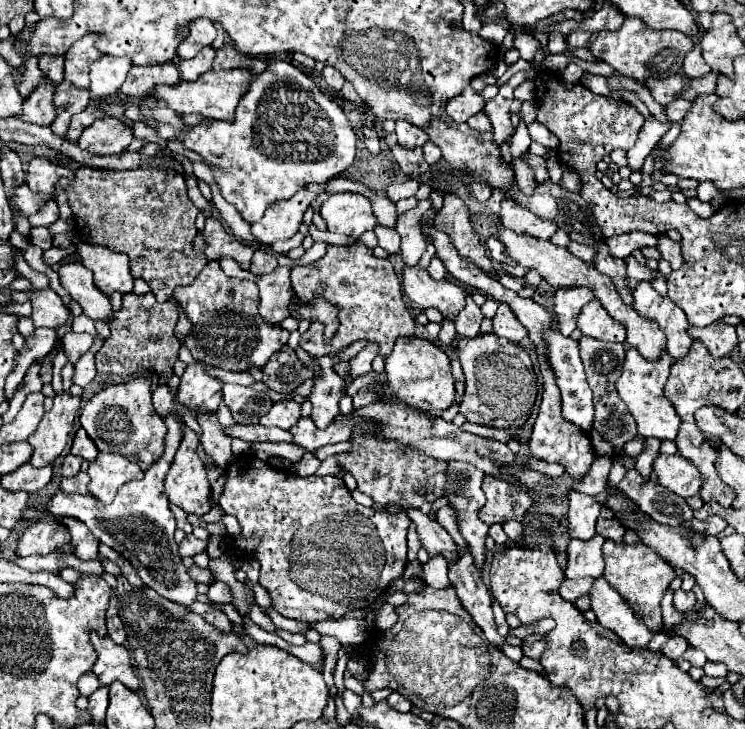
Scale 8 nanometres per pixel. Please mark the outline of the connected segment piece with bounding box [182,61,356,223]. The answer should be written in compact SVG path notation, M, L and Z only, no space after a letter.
M272 61L268 63L266 71L256 75L256 81L252 81L248 93L244 93L244 97L240 99L236 119L232 123L212 121L208 125L196 125L184 135L182 143L186 149L192 149L206 159L206 163L212 167L212 175L218 187L222 189L224 199L232 203L248 223L260 221L264 209L270 203L292 197L306 183L326 183L328 179L340 175L352 165L356 155L356 135L340 105L336 105L326 93L316 87L316 83L308 75L304 75L288 61Z

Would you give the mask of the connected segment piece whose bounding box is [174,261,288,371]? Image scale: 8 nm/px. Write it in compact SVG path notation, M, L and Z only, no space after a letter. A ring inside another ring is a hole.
M210 261L202 273L196 277L196 281L192 285L180 287L174 293L174 299L182 305L186 317L192 321L192 337L186 337L186 345L192 353L194 359L206 361L208 365L216 365L220 369L228 369L228 371L246 371L250 365L262 367L270 355L274 351L280 351L286 341L288 341L288 331L284 331L282 327L272 327L268 323L264 323L264 319L258 313L258 287L254 281L242 281L242 279L234 279L234 277L226 277L224 271L220 269L218 261Z

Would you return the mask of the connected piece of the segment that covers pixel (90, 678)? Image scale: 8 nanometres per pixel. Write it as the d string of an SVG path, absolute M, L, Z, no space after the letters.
M88 671L86 675L82 675L82 677L80 677L78 687L80 687L80 695L90 697L90 695L100 687L100 681L98 681L98 677L96 677L92 671Z

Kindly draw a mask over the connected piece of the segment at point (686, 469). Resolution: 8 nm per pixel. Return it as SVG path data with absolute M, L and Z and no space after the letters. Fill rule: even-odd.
M660 453L654 461L654 473L660 485L680 497L696 495L702 485L702 473L682 455Z

